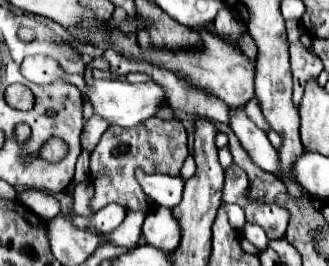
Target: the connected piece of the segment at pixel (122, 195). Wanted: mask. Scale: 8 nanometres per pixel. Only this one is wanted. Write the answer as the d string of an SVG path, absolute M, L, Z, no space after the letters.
M151 117L131 129L109 127L91 153L91 181L95 187L95 197L91 201L93 211L99 211L109 203L119 203L127 211L149 211L149 197L143 193L135 171L143 169L145 173L179 175L187 153L187 133L181 121L177 119L165 121L159 117Z

